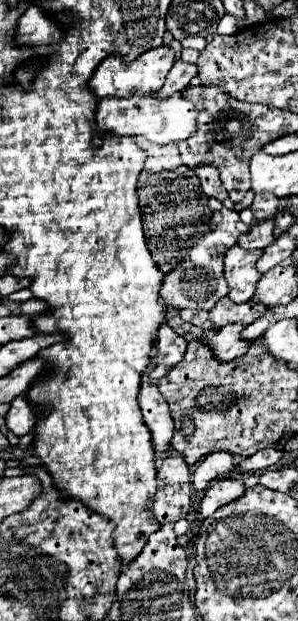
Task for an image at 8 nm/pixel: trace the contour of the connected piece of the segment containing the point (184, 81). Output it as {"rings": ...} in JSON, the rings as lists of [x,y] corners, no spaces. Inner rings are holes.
{"rings":[[[176,61],[174,67],[170,69],[168,77],[166,77],[164,87],[160,91],[156,91],[154,95],[158,95],[162,99],[162,97],[170,97],[170,93],[178,93],[178,91],[186,89],[190,85],[190,79],[196,73],[198,73],[196,65],[190,65],[190,63],[184,63],[184,61]]]}

